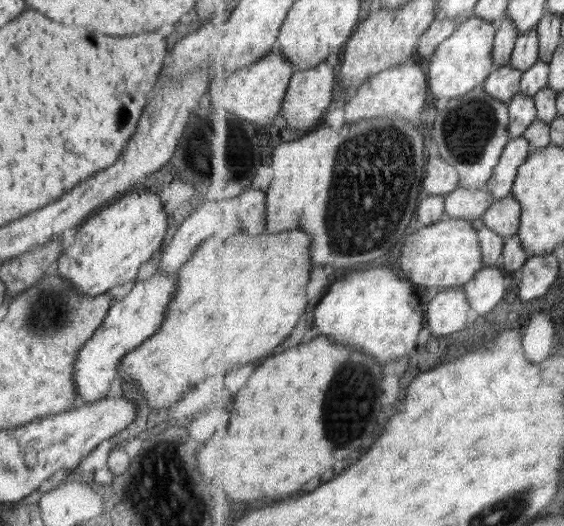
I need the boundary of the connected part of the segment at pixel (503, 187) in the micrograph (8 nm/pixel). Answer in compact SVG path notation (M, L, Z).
M526 135L513 138L487 189L497 199L514 196L520 170L537 150L539 148Z

